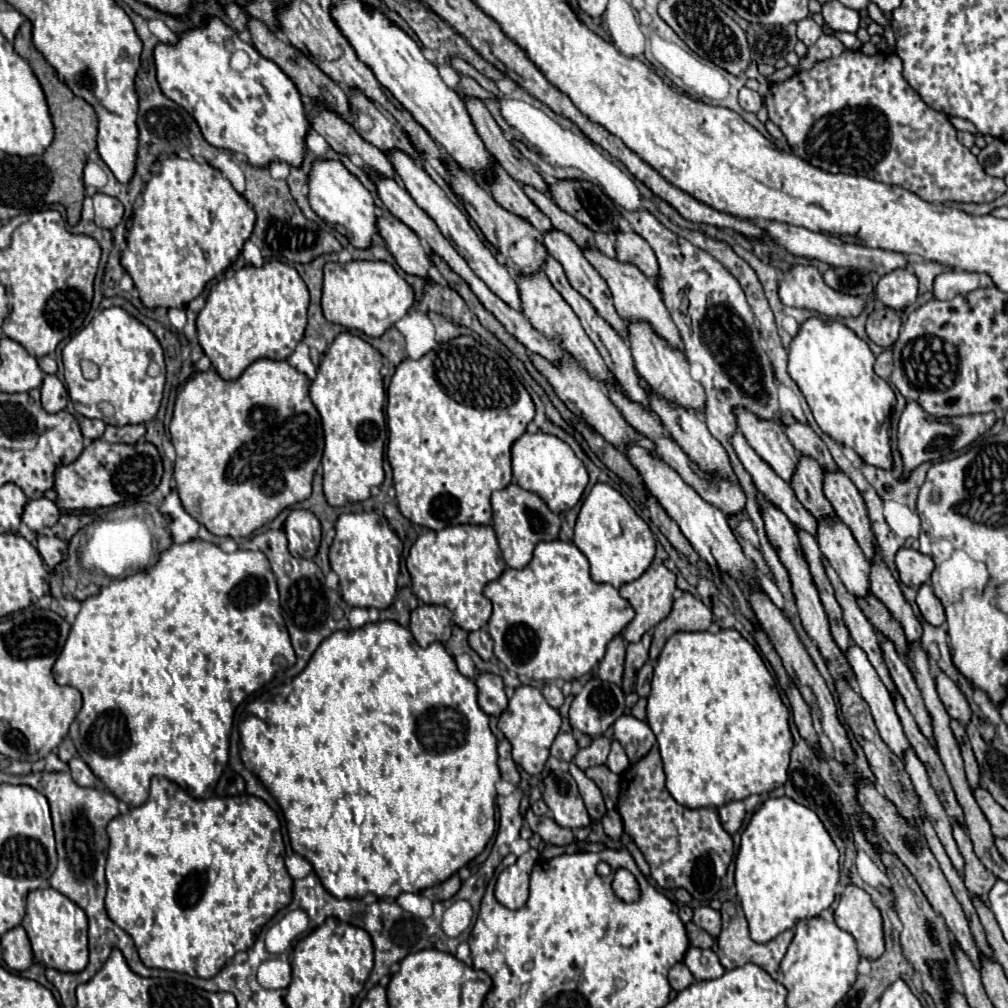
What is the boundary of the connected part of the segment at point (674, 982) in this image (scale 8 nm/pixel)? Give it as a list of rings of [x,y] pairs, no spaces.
[[[678,962],[678,964],[674,964],[674,966],[670,968],[668,980],[670,980],[670,986],[672,986],[676,992],[680,992],[680,990],[684,990],[686,986],[690,986],[690,984],[694,982],[694,976],[692,976],[692,972],[686,968],[684,962]]]

